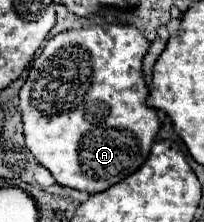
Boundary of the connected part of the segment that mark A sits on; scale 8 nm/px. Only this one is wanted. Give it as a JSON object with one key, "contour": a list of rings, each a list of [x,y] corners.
{"contour":[[[102,24],[68,30],[50,38],[28,72],[20,90],[20,112],[24,122],[26,148],[50,170],[60,186],[98,194],[134,174],[150,154],[160,130],[156,110],[146,106],[148,86],[142,74],[142,60],[150,48],[146,36],[128,24]]]}

